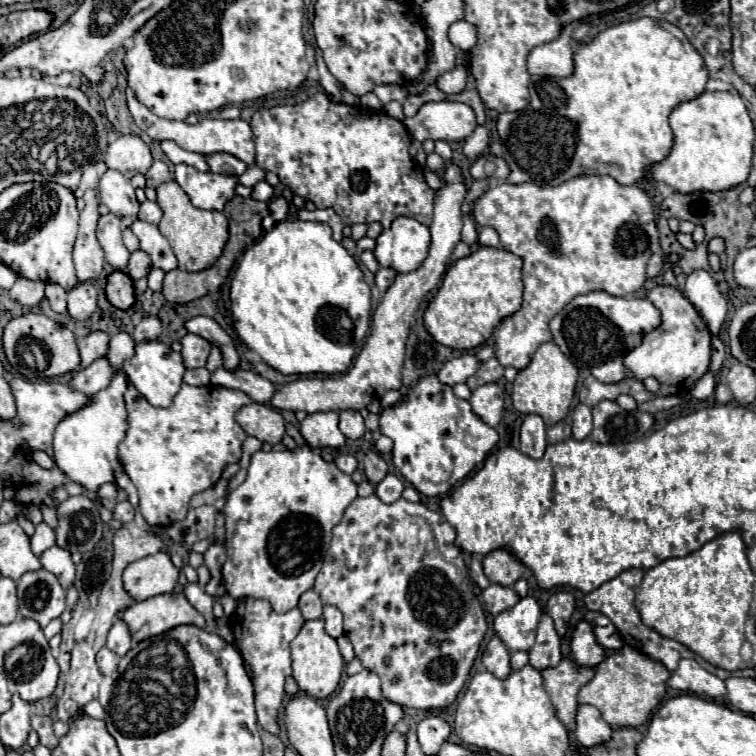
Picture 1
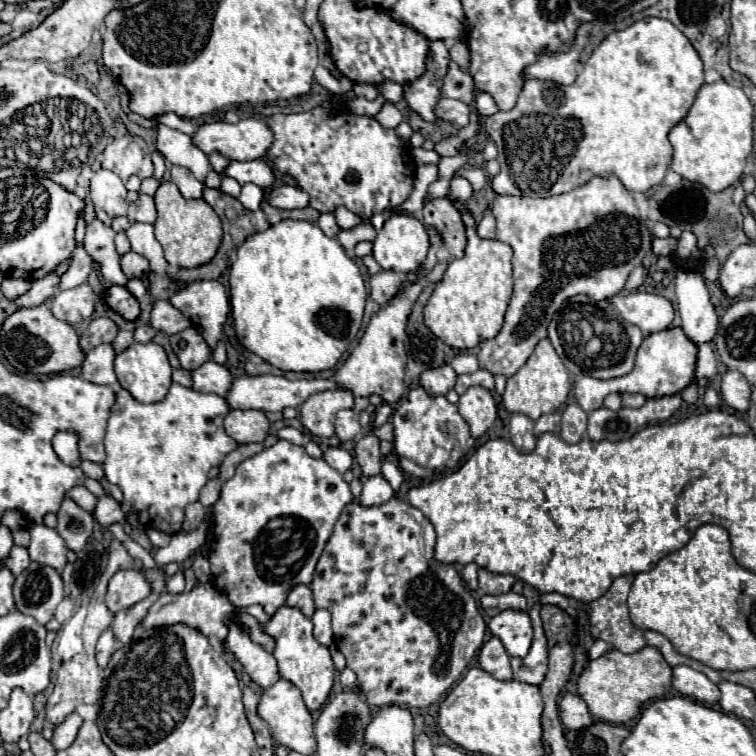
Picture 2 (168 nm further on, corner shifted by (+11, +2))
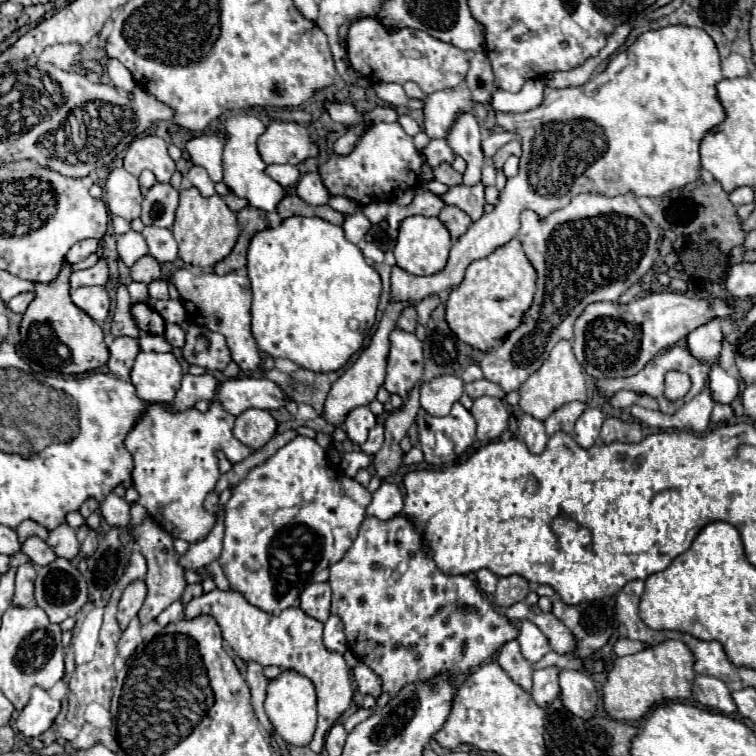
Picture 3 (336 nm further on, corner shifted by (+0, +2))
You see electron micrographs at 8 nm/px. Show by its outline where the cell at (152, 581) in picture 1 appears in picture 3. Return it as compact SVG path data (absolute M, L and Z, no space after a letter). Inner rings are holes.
M134 580L132 584L126 586L126 590L122 592L120 604L118 604L118 624L124 630L128 626L128 622L138 614L144 598L146 598L146 584L142 580Z

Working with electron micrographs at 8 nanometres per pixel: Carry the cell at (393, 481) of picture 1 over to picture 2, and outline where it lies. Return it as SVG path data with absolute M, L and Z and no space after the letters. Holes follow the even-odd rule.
M377 474L377 476L371 476L365 484L363 484L363 492L359 496L359 504L361 506L379 506L379 504L385 504L387 500L393 498L393 488L389 486L389 482Z

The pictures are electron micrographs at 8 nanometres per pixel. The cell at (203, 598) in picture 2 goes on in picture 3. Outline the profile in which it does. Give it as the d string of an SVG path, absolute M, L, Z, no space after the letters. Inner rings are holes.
M212 590L198 598L192 598L184 606L184 618L192 620L200 614L210 614L224 632L224 640L228 646L242 658L258 662L260 666L274 664L282 670L292 670L312 680L318 694L318 728L310 742L310 750L320 754L324 748L324 734L330 726L344 714L352 700L352 686L348 676L348 664L342 654L332 652L322 642L322 622L310 618L300 608L288 608L282 614L268 614L252 604L236 590Z

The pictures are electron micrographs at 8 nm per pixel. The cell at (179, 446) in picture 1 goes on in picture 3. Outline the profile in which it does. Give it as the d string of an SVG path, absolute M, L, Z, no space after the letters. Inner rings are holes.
M212 400L206 412L196 408L168 412L162 404L148 404L140 422L128 432L124 446L134 458L134 470L130 476L140 494L138 504L144 506L150 518L164 526L174 538L192 544L202 540L214 526L216 516L204 510L204 498L214 490L220 478L216 454L224 452L232 464L250 454L250 448L232 434L234 420L236 418L220 406L220 400Z

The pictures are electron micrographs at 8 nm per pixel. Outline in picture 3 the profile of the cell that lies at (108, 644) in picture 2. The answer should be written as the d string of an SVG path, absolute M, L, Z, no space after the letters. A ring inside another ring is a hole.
M134 618L128 624L128 628L122 632L120 640L118 640L118 656L128 658L136 650L136 646L140 642L142 642L142 638L140 638L140 622L138 622L138 618Z

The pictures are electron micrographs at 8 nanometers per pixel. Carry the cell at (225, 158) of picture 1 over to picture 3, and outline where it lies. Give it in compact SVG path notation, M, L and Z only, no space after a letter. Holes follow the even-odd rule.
M270 164L270 166L266 166L266 174L284 188L294 186L298 182L298 178L300 178L298 168L290 166L290 164Z

